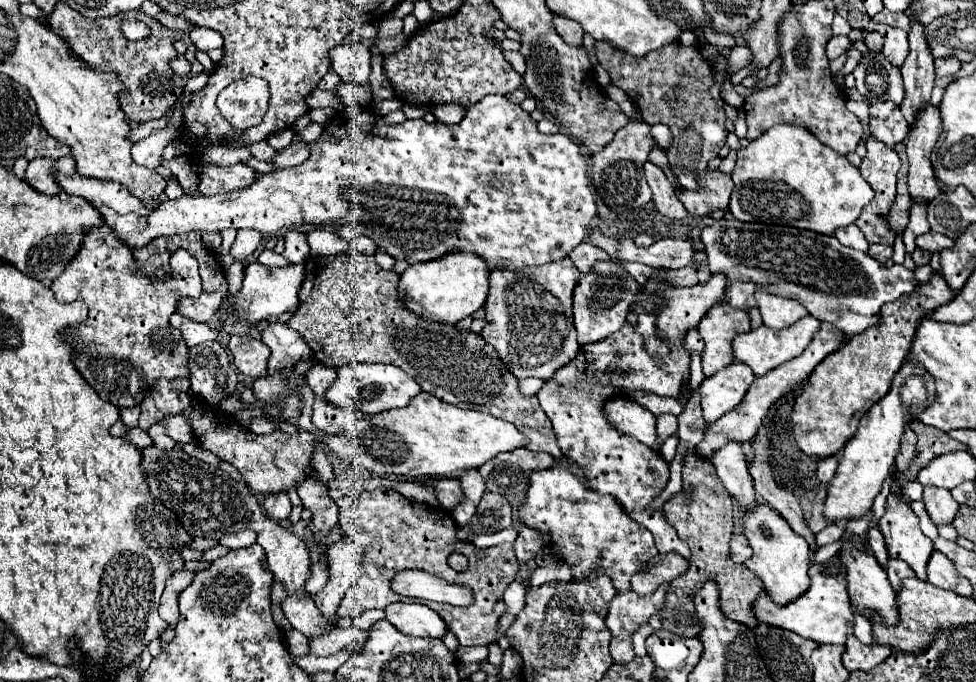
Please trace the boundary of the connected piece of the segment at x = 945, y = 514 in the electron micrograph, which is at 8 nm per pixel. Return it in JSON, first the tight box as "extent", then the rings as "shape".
{"extent":[922,487,960,525],"shape":[[[926,487],[922,501],[924,501],[924,507],[926,507],[934,525],[952,523],[958,513],[958,507],[960,507],[954,501],[952,493],[942,487]]]}

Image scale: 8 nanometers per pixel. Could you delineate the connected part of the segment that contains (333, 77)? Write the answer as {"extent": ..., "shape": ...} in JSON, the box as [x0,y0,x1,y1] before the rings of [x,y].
{"extent":[320,71,340,93],"shape":[[[328,71],[328,75],[320,81],[320,89],[324,89],[324,91],[332,91],[332,93],[336,93],[336,89],[338,89],[338,85],[340,85],[340,77],[334,73],[334,71]]]}

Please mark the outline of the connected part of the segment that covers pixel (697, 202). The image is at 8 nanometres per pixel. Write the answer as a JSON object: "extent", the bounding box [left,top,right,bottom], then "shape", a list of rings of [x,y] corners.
{"extent":[676,169,734,217],"shape":[[[706,169],[706,173],[700,173],[698,177],[698,189],[676,189],[676,195],[684,207],[688,207],[690,215],[706,217],[712,209],[726,209],[730,201],[730,193],[734,189],[734,183],[728,173],[722,173],[720,169]]]}

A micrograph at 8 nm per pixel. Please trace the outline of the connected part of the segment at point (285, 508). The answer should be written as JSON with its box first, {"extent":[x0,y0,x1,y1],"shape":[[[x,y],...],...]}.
{"extent":[262,493,290,519],"shape":[[[274,493],[274,495],[268,495],[262,503],[264,511],[268,517],[272,519],[286,519],[290,515],[290,501],[286,499],[286,493]]]}

